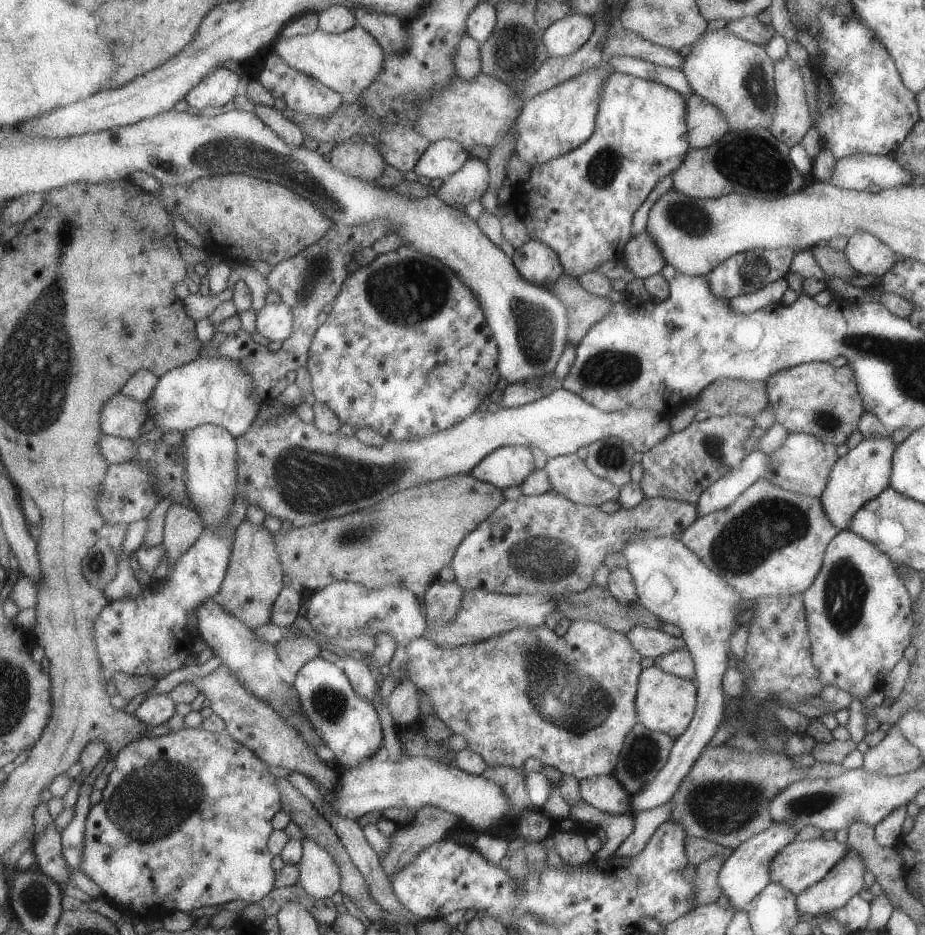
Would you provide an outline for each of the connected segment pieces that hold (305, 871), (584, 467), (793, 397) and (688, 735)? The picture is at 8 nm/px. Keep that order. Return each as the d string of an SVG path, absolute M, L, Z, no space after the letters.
M306 836L302 840L304 855L299 867L301 884L305 890L319 898L332 898L343 890L343 874L336 857L316 839Z
M577 453L571 455L560 455L559 457L551 457L546 466L547 471L550 473L553 490L561 492L569 496L573 501L583 505L596 505L597 507L608 500L617 500L620 498L620 487L611 483L609 480L596 476L585 460L578 457Z
M812 361L775 372L765 380L768 402L777 421L789 433L808 433L841 445L858 428L864 414L854 371L850 365L834 367L830 361Z
M631 533L627 535L622 553L636 581L639 602L664 623L672 623L682 629L682 638L695 664L694 683L698 689L696 712L686 732L675 740L668 762L650 784L631 795L631 807L636 814L671 800L681 780L690 772L718 730L727 708L722 676L728 668L730 639L744 619L739 616L741 610L738 602L741 596L726 580L715 575L681 540L653 537L649 533Z

